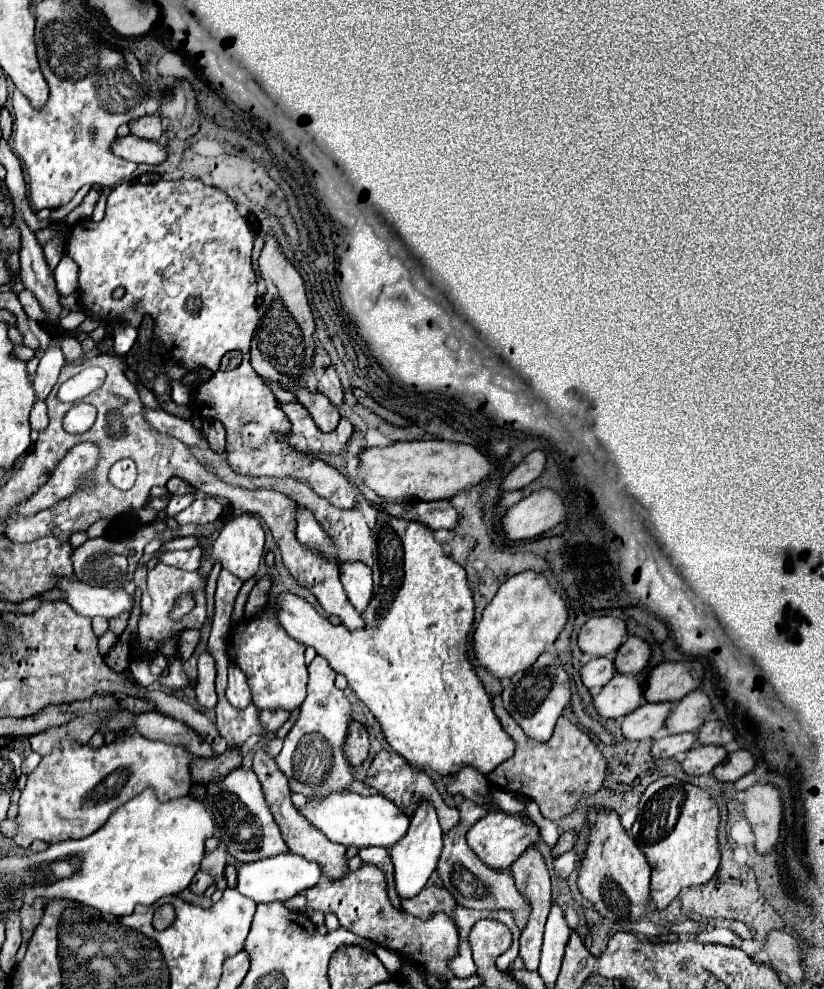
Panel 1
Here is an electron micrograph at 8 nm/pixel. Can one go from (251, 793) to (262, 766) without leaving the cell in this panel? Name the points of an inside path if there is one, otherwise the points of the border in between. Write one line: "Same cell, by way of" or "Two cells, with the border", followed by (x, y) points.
Two cells, with the border (253, 769), (254, 775), (257, 775), (261, 783), (265, 800), (281, 829), (288, 852)

